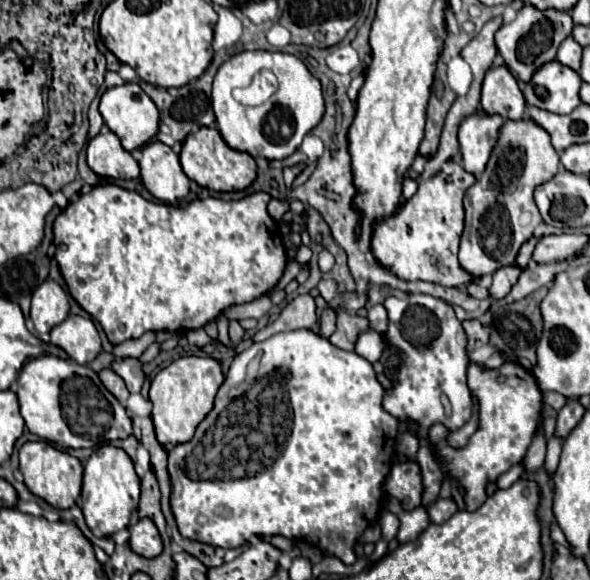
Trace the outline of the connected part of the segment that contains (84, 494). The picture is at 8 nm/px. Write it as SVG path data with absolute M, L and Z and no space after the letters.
M101 445L91 453L85 463L81 490L81 509L85 521L95 537L111 537L125 529L131 521L131 513L139 503L139 477L135 473L129 455L113 445Z

